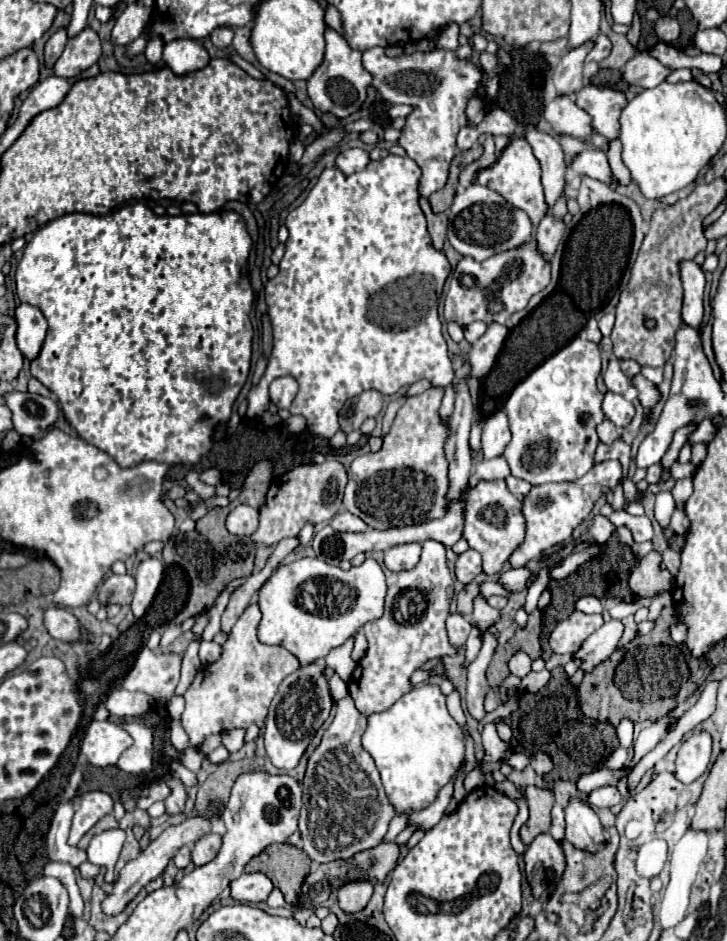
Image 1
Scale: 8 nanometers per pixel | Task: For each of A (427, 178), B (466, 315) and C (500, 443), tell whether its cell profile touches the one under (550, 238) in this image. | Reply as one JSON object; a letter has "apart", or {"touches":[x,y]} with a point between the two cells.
{"A":"apart","B":{"touches":[539,247]},"C":"apart"}

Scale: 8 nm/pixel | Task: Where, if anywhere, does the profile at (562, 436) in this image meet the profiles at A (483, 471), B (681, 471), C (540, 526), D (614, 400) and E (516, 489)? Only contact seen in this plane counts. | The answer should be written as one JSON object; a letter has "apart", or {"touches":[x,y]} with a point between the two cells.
{"A":{"touches":[507,464]},"B":"apart","C":{"touches":[565,481]},"D":{"touches":[601,407]},"E":{"touches":[522,479]}}

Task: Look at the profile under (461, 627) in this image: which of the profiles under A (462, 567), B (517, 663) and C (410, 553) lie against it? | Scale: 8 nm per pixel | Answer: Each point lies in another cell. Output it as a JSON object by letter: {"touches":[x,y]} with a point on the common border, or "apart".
{"A":"apart","B":"apart","C":"apart"}

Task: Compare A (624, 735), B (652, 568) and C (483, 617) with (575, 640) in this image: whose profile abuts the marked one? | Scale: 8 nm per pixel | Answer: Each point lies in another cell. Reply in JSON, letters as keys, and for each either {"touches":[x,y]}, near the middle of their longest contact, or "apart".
{"A":"apart","B":"apart","C":"apart"}

